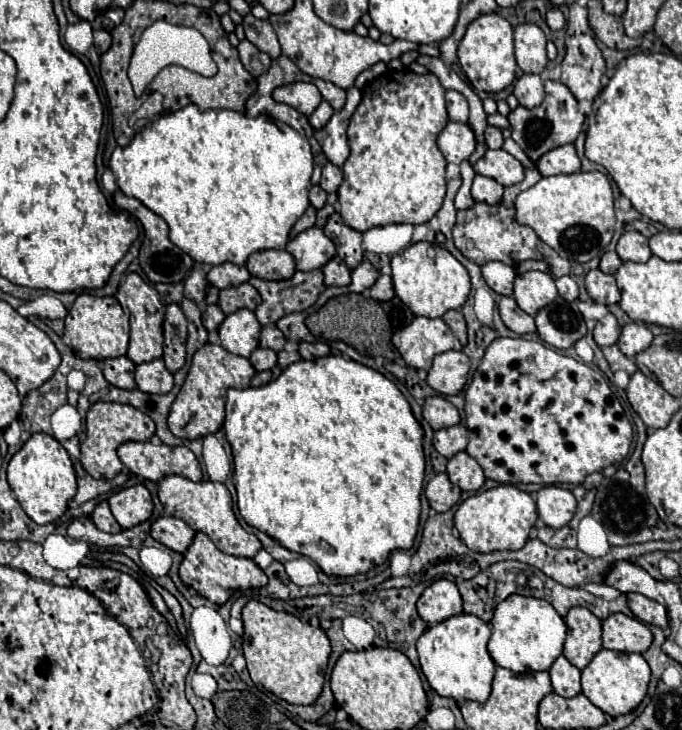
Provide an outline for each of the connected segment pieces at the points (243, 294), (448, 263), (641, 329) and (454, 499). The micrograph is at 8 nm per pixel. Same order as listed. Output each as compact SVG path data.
M241 284L241 286L225 288L219 292L219 308L225 314L231 314L241 308L255 310L259 304L261 304L261 296L251 284Z
M417 242L391 258L393 268L393 288L405 306L415 316L441 318L447 310L459 310L471 292L471 282L467 270L457 262L457 258L441 246Z
M627 324L623 326L621 330L621 336L619 336L619 350L627 356L627 358L633 358L635 354L643 352L645 348L649 348L653 340L653 332L645 326L645 324Z
M437 474L435 478L431 478L427 482L425 496L427 496L431 508L435 508L437 512L447 512L447 510L451 510L459 502L461 488L455 486L449 480L447 474Z

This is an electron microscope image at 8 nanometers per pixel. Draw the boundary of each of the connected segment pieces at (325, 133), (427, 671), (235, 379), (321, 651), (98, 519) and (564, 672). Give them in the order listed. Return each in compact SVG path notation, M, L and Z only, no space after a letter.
M355 86L347 88L347 102L345 102L345 106L329 118L325 128L313 130L317 142L323 144L325 156L335 166L343 166L345 160L349 158L349 144L347 144L345 130L347 130L351 114L359 106L359 100L361 100L361 90L357 90Z
M457 614L439 624L429 626L427 632L423 632L423 636L417 640L421 670L429 686L439 696L447 696L453 700L487 700L497 668L487 652L489 638L489 624L473 614Z
M205 344L203 348L199 348L193 356L185 384L171 406L171 412L169 412L171 432L177 438L187 438L187 440L197 440L197 438L215 434L223 426L223 420L225 420L227 390L229 388L247 388L253 374L255 374L255 368L251 366L251 362L247 358L227 352L219 344Z
M251 600L243 608L243 624L243 654L251 680L289 704L313 704L323 688L331 654L327 634L321 628L301 622L297 616L275 612L257 600Z
M99 502L99 504L97 504L95 512L91 514L91 520L93 520L93 524L95 524L99 530L103 530L103 532L117 534L117 532L123 530L123 528L117 524L117 520L113 518L111 508L109 508L107 502Z
M559 656L551 670L551 682L553 682L553 690L559 694L559 696L565 696L565 698L571 698L571 696L577 696L581 692L581 670L575 668L565 656Z

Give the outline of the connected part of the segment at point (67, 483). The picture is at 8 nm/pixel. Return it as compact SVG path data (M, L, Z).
M33 434L23 448L11 458L7 480L21 508L35 524L51 524L63 516L69 500L77 492L75 470L67 450L49 434Z

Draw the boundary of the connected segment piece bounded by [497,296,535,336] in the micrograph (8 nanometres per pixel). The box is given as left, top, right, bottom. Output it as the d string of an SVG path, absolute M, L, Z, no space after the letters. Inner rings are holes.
M503 296L499 300L499 314L501 314L501 320L505 322L505 326L509 330L513 330L515 334L529 334L529 332L535 332L535 320L533 316L525 314L511 296Z

